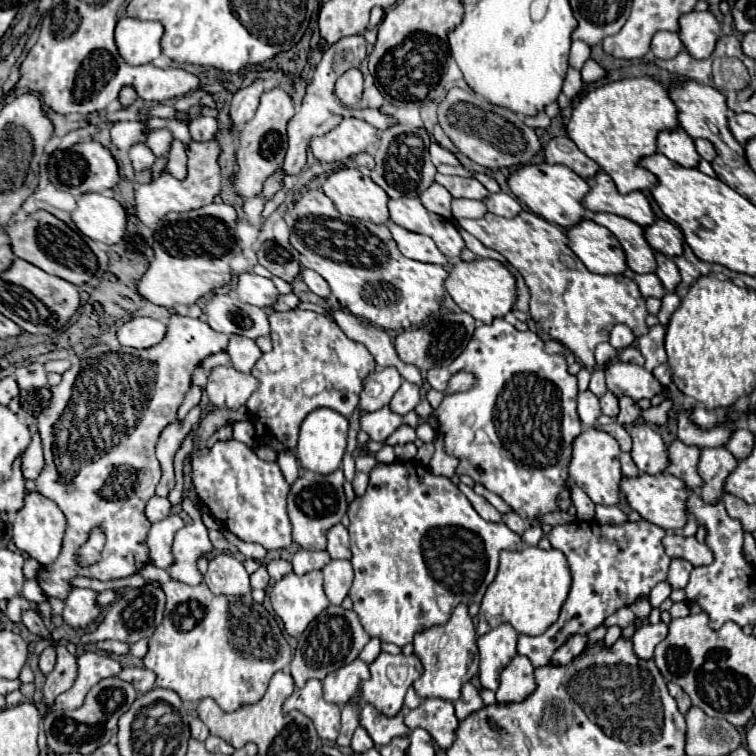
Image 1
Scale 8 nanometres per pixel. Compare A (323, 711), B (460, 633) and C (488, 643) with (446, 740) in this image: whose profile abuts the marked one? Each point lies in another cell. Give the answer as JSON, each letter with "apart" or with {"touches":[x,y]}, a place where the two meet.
{"A":"apart","B":{"touches":[439,697]},"C":"apart"}

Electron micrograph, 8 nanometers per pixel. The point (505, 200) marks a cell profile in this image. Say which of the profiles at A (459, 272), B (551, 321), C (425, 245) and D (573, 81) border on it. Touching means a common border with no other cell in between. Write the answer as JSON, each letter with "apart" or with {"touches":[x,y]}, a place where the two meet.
{"A":"apart","B":{"touches":[502,216]},"C":"apart","D":"apart"}

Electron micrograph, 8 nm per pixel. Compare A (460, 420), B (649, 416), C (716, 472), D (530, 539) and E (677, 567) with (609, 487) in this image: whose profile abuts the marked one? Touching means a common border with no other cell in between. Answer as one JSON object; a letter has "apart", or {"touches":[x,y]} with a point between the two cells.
{"A":{"touches":[571,454]},"B":"apart","C":"apart","D":"apart","E":"apart"}

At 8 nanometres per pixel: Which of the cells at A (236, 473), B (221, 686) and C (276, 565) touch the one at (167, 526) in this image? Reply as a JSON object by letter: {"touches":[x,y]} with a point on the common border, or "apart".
{"A":"apart","B":{"touches":[156,566]},"C":"apart"}

